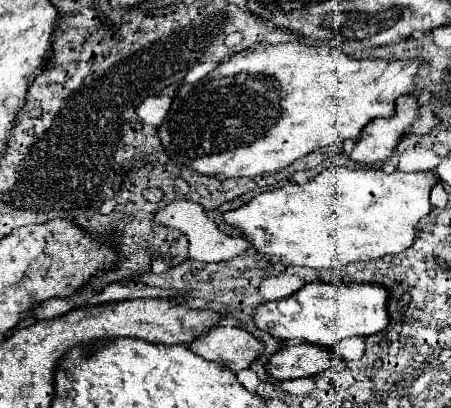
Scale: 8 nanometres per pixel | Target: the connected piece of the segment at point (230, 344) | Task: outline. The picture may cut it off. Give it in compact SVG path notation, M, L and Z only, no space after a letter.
M216 325L196 337L190 343L190 349L200 357L216 361L236 373L246 369L262 353L264 347L240 327Z

